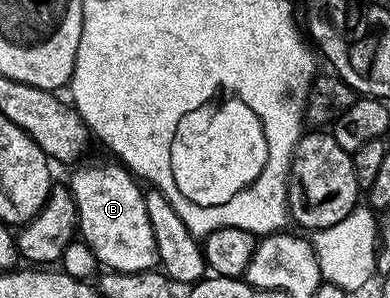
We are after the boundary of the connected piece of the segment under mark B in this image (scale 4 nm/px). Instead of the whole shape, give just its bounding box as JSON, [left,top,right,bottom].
[70,164,160,273]

